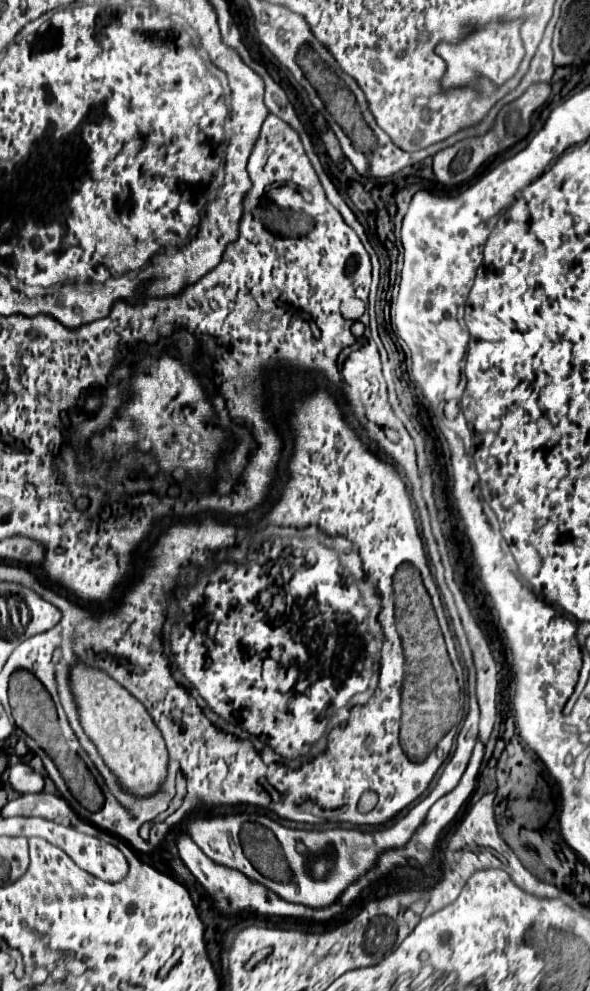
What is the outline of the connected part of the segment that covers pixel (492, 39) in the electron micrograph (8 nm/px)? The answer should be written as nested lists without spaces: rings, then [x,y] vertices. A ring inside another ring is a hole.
[[[522,20],[494,22],[494,24],[484,24],[482,28],[472,28],[456,44],[438,42],[436,54],[446,62],[446,72],[440,80],[442,90],[472,88],[476,92],[482,92],[482,86],[480,86],[482,78],[490,80],[496,88],[500,88],[506,80],[510,80],[516,74],[516,70],[526,54],[522,38],[520,38],[520,26],[522,26]]]

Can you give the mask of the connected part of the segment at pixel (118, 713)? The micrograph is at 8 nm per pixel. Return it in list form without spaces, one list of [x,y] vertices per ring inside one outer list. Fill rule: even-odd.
[[[86,664],[70,666],[70,692],[74,696],[80,724],[94,742],[104,764],[116,776],[116,782],[134,796],[152,796],[160,790],[168,770],[168,750],[154,720],[126,688],[112,680],[106,672]]]

